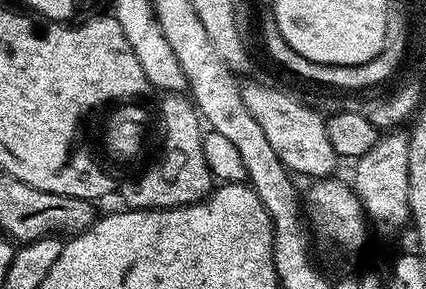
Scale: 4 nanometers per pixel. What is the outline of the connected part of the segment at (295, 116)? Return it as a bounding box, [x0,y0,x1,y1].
[242,83,338,178]

